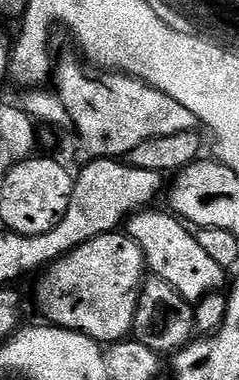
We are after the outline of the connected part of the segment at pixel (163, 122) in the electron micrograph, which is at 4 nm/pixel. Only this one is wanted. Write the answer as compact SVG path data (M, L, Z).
M75 53L65 54L60 61L58 58L53 89L61 99L66 120L75 124L75 133L79 136L84 151L88 153L88 158L123 159L145 139L161 139L161 135L181 135L181 131L194 133L200 128L199 117L193 115L189 107L177 103L177 99L165 95L165 91L154 89L149 83L130 73L88 67L81 60L80 54Z

